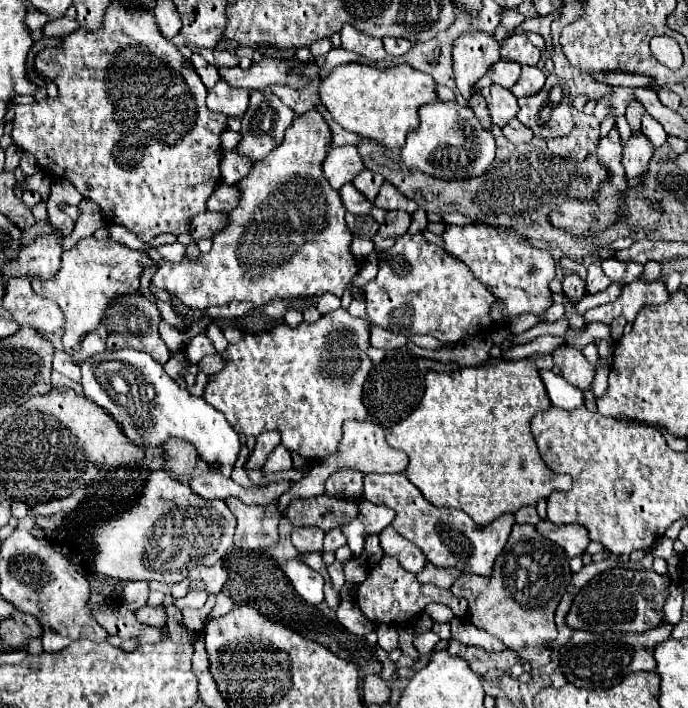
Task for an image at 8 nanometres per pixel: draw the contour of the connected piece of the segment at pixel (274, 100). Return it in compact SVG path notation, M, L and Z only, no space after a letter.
M251 91L247 113L241 117L241 143L239 153L249 155L253 161L263 159L275 147L281 145L285 129L293 123L295 111L287 107L277 95Z

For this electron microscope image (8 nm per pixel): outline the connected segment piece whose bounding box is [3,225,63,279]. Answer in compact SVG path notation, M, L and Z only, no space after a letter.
M51 225L49 233L37 235L31 245L23 247L15 261L9 263L9 269L3 269L3 275L7 277L19 277L19 275L41 275L43 279L49 279L59 271L61 263L61 241L63 233Z

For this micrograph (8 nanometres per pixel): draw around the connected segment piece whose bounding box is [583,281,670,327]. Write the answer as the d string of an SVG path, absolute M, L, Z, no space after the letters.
M662 281L629 283L629 285L625 285L625 289L623 289L623 293L619 295L617 301L607 303L605 307L601 305L597 309L589 309L583 315L585 327L591 325L593 321L613 321L617 317L623 317L627 322L634 322L637 313L641 311L641 307L661 305L669 299L669 295L670 293Z

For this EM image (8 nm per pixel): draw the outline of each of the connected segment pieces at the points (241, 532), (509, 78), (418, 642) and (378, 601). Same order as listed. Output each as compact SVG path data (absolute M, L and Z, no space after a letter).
M235 497L227 499L225 503L237 519L237 531L234 535L237 549L264 551L279 541L279 515L275 503L269 503L265 507L245 505Z
M499 59L499 63L493 63L491 65L491 71L487 71L487 77L493 83L499 83L499 85L511 89L515 85L515 81L519 79L519 71L521 71L521 65L519 63Z
M433 631L419 633L419 635L415 635L415 639L413 639L413 645L415 645L415 649L417 649L421 655L429 655L429 653L435 649L437 643L439 643L439 637L437 637Z
M383 557L379 563L367 569L367 579L355 587L355 603L365 613L365 617L373 623L387 623L387 625L409 625L429 603L443 603L451 607L455 617L467 619L467 599L457 597L451 589L439 589L435 585L419 583L415 573L403 571L397 559Z

